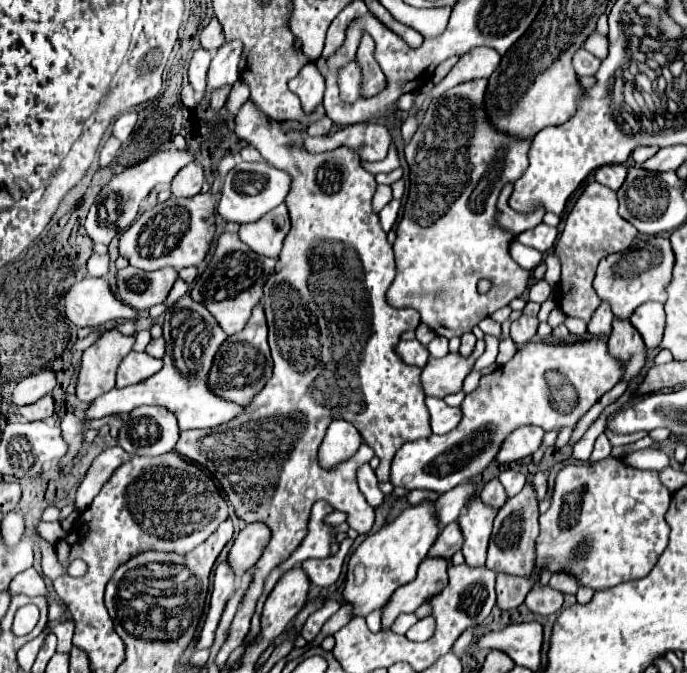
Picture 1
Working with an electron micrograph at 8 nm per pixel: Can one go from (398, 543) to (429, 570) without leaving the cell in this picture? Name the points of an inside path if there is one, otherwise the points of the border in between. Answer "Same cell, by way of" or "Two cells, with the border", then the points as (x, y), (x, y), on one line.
Two cells, with the border (382, 608), (390, 599), (392, 593), (396, 592), (396, 589), (399, 589), (402, 585), (407, 585), (416, 578), (418, 567), (427, 556)

